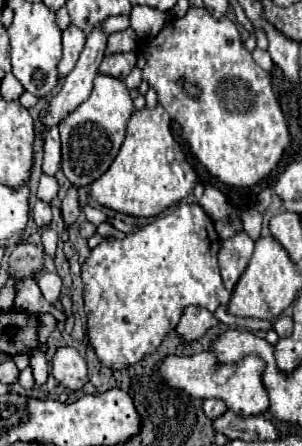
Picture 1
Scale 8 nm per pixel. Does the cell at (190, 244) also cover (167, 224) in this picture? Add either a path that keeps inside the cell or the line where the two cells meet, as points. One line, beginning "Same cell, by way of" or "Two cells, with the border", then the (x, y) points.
Same cell, by way of (163, 226)

